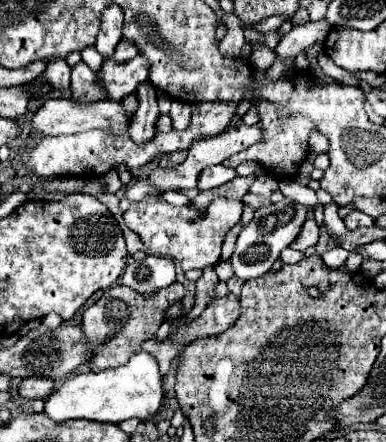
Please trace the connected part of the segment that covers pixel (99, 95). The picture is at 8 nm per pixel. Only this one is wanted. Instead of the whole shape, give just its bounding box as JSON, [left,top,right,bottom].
[71,62,105,102]

